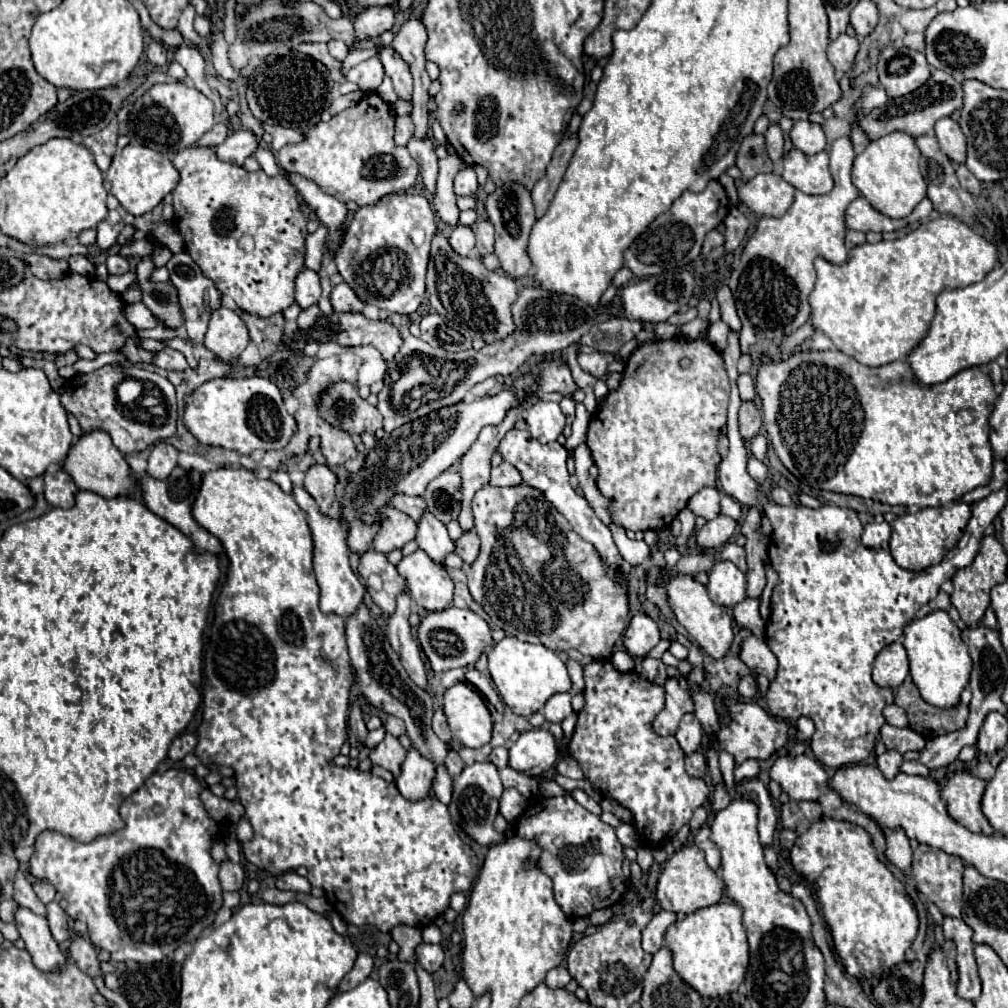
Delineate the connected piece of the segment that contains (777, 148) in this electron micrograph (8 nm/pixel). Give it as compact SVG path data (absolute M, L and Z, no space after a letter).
M771 123L767 133L765 133L765 145L767 153L773 161L779 161L783 157L783 131L777 123Z

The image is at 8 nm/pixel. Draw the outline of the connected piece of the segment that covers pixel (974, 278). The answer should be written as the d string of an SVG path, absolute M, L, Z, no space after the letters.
M941 215L927 223L921 223L915 231L895 241L863 243L849 251L843 265L831 265L825 259L815 259L817 283L809 297L813 307L813 325L823 331L839 351L855 357L867 367L881 367L897 359L905 359L919 341L927 335L935 317L935 297L945 289L967 287L981 281L997 261L997 247L983 235L973 231L963 219L953 215Z

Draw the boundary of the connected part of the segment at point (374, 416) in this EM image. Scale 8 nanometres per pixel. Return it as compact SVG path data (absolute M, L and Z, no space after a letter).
M333 381L319 393L317 415L331 427L343 429L351 435L377 431L383 425L383 417L377 407L369 405L367 399L359 395L359 389L347 381Z

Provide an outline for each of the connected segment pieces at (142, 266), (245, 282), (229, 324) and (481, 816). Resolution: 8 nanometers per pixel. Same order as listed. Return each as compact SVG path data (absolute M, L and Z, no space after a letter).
M143 257L137 261L137 281L143 295L145 307L159 317L161 323L165 323L171 329L179 329L185 325L185 317L179 305L177 289L171 281L167 283L155 283L151 281L151 273L155 271L155 263L151 257Z
M185 147L183 151L179 151L173 159L173 165L175 169L179 171L181 179L179 179L179 185L173 189L173 207L175 207L175 223L177 223L177 229L179 233L183 235L185 239L185 247L187 247L187 253L191 255L191 259L195 259L195 263L201 267L203 275L207 275L217 287L219 291L225 295L225 297L231 297L235 301L237 307L241 307L243 311L251 313L251 315L257 315L261 319L265 317L271 317L275 313L283 313L285 309L289 309L293 303L295 303L295 279L297 275L305 269L305 239L309 235L307 231L307 219L305 215L301 213L299 209L299 197L297 197L297 189L289 183L289 179L285 175L275 175L275 177L269 177L265 171L245 171L243 167L239 165L233 165L233 163L227 163L227 161L221 161L217 157L217 153L211 149L211 147Z
M227 307L213 311L205 333L205 347L215 355L215 359L231 363L245 351L247 345L249 333L241 317Z
M491 761L473 763L463 769L461 775L453 779L453 799L449 803L449 813L455 823L479 845L495 845L501 841L501 835L495 831L493 821L499 815L499 799L503 795L503 785L499 779L499 771Z

